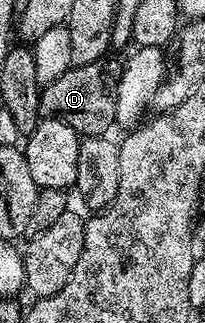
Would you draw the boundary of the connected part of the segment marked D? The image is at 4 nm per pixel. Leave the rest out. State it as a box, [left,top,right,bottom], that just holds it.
[39,55,123,137]

